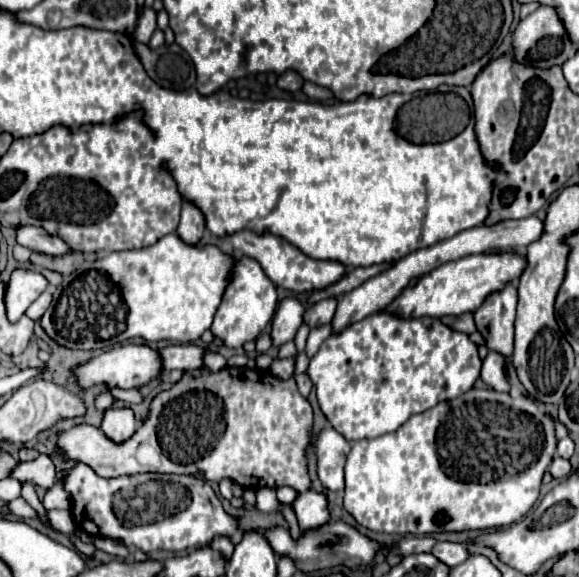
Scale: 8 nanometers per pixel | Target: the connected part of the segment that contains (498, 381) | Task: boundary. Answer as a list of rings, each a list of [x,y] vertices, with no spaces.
[[[488,352],[488,356],[484,358],[480,378],[498,392],[510,390],[510,382],[504,378],[504,360],[496,352]]]

